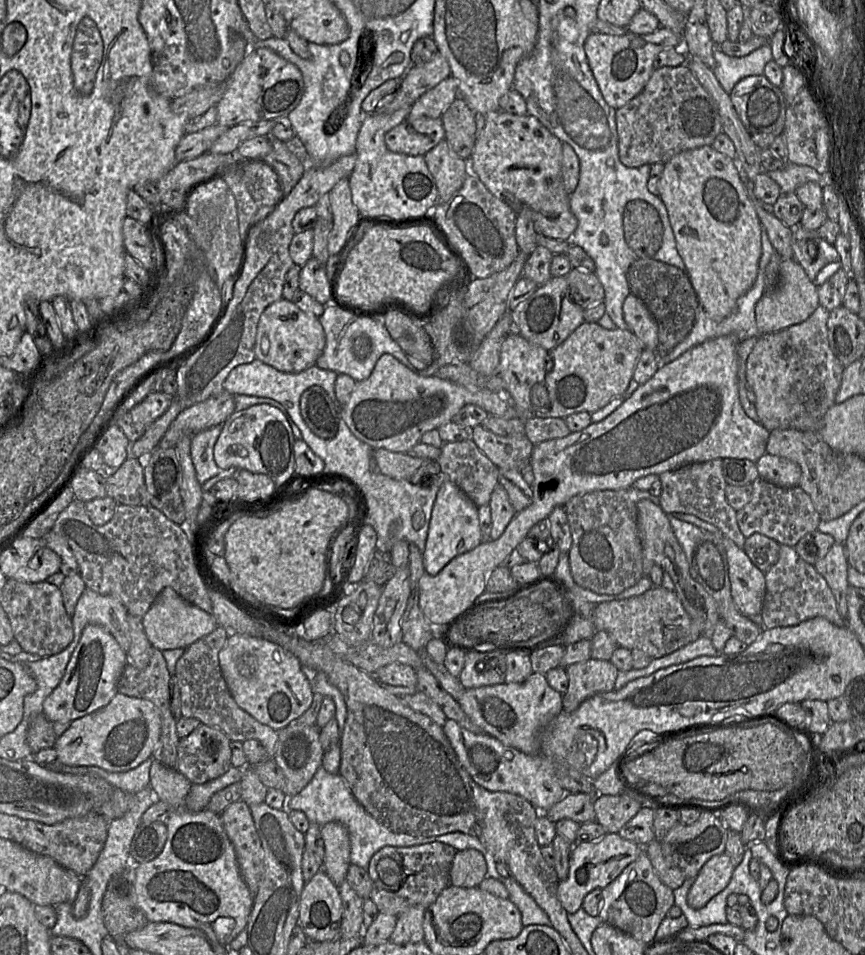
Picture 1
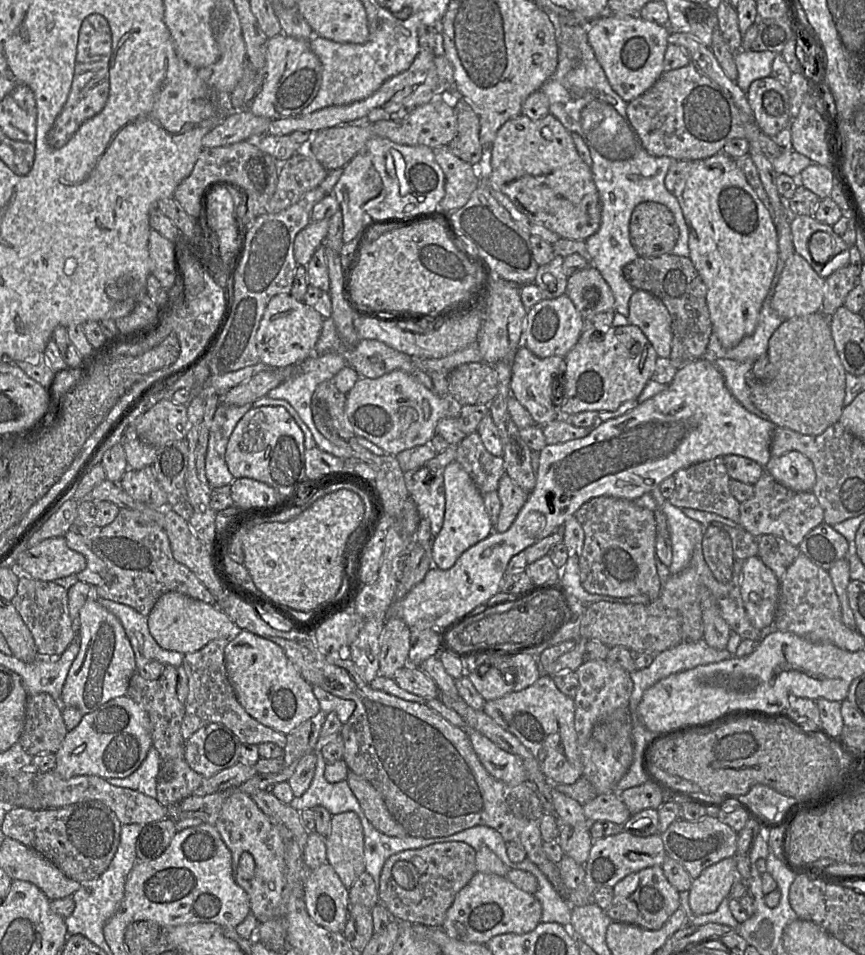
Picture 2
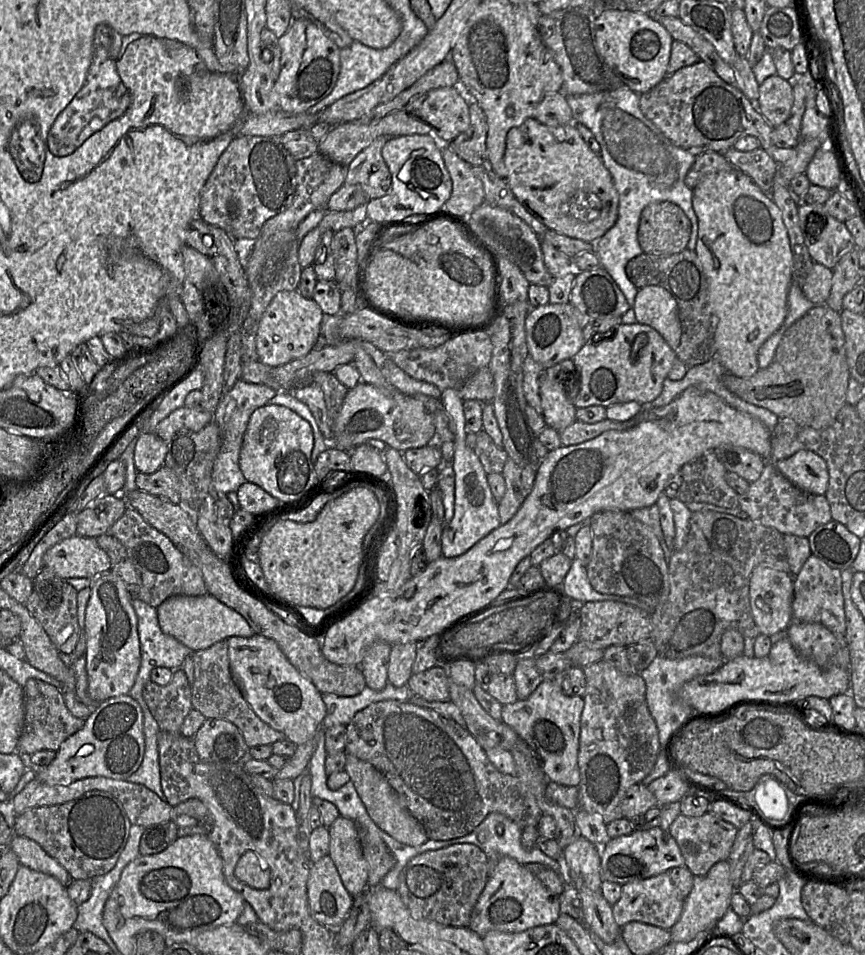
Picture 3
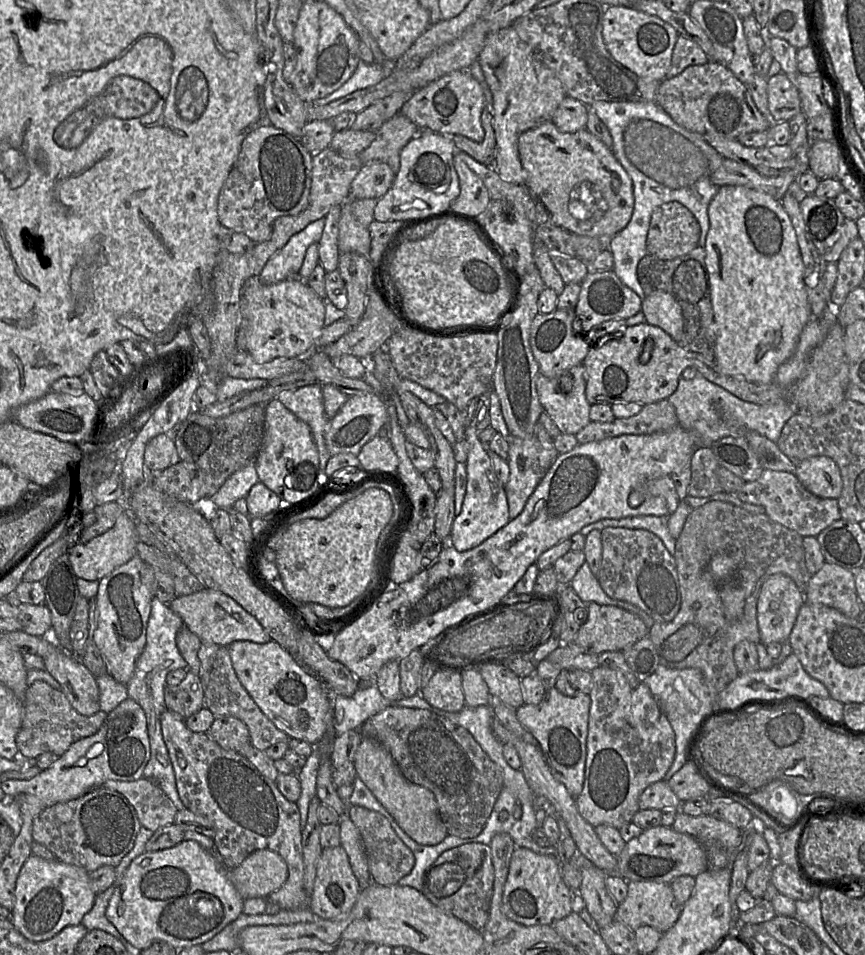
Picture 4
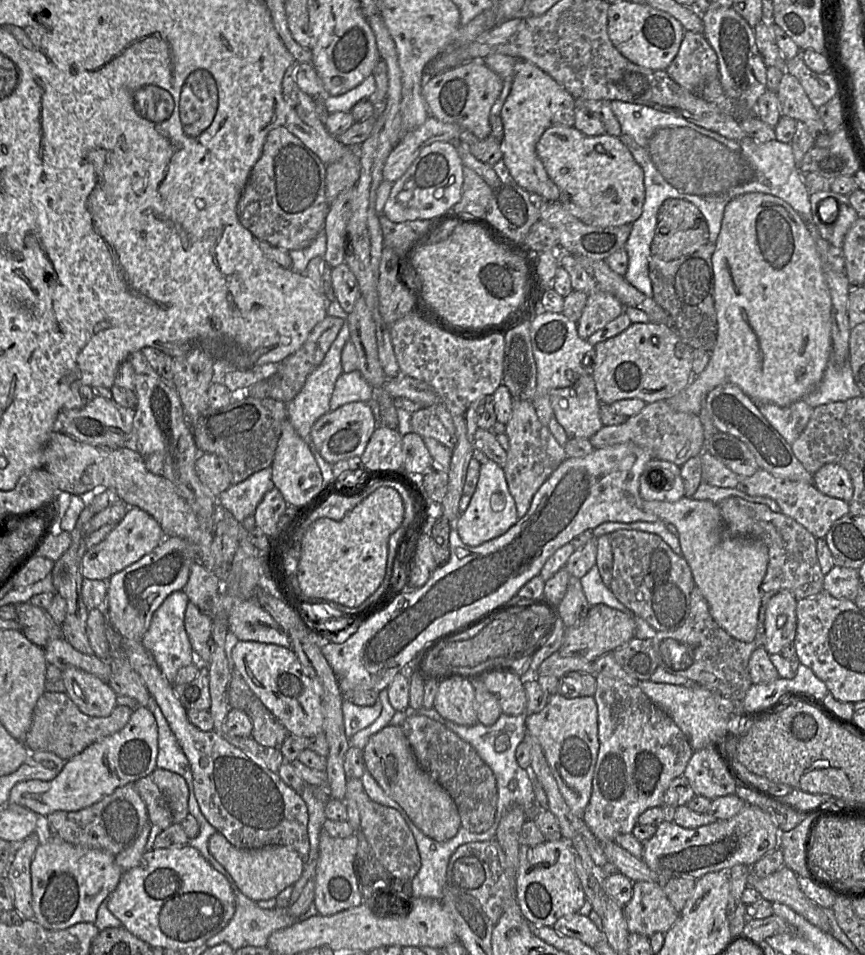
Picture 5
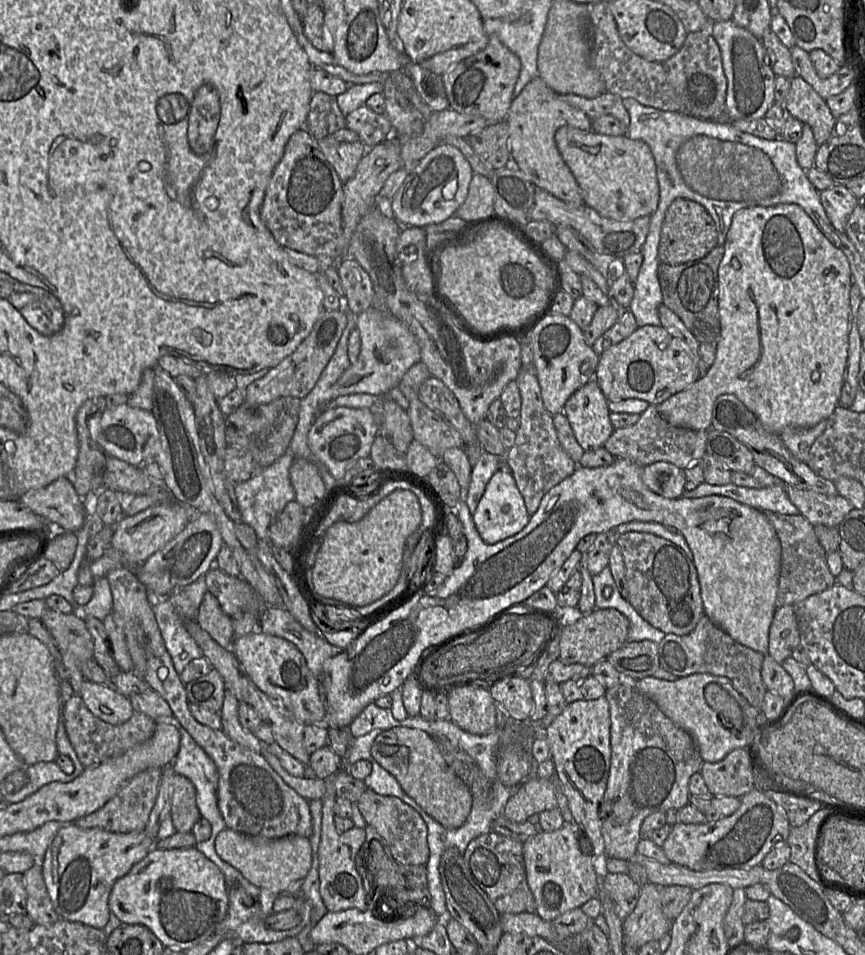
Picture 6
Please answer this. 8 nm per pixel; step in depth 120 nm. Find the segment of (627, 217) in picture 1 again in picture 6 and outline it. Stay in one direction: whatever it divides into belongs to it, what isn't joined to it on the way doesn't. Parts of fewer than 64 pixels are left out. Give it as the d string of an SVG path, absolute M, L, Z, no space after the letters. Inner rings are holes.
M677 198L668 207L662 224L658 258L660 263L679 265L706 256L717 243L717 228L707 210L698 202Z

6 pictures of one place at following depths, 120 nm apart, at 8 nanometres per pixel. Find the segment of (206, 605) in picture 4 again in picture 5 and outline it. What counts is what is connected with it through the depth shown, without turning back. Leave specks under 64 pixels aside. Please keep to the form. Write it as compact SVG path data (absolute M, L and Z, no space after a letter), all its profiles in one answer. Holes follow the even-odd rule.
M222 591L211 601L209 616L226 615L230 630L239 641L275 644L292 649L289 636L254 599L239 600Z

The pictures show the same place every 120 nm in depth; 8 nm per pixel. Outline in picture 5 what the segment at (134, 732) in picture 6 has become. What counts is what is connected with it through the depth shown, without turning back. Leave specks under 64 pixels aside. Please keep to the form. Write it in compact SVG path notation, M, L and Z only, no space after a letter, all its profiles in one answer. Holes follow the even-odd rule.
M45 691L35 705L24 744L30 753L47 751L68 761L91 744L120 731L132 712L130 707L117 705L107 717L91 717L82 713L66 693Z

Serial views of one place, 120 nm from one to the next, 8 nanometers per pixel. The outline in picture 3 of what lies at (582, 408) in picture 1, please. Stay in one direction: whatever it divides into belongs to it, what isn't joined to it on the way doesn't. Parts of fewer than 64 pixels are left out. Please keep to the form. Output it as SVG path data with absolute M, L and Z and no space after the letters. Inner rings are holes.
M643 324L620 325L612 338L602 341L594 335L572 358L580 375L580 391L574 406L605 408L615 404L637 402L645 404L655 400L662 392L663 383L677 358L664 338L652 327Z

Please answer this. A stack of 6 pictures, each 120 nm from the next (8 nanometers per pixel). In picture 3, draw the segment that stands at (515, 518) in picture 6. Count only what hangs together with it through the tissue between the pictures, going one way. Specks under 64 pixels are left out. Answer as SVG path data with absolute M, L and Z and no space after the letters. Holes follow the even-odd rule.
M448 388L441 392L442 408L451 416L456 426L455 453L452 467L455 473L454 516L444 524L441 536L442 556L453 558L467 552L479 540L501 525L498 502L494 499L485 472L474 450L466 445L467 430L463 412L463 400L458 390Z

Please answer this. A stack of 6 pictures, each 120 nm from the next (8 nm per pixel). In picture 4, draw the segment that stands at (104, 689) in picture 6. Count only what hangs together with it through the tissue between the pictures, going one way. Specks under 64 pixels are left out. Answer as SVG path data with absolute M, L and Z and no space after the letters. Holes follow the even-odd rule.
M58 646L43 660L45 670L60 683L61 691L79 714L91 716L100 711L96 677L79 659Z

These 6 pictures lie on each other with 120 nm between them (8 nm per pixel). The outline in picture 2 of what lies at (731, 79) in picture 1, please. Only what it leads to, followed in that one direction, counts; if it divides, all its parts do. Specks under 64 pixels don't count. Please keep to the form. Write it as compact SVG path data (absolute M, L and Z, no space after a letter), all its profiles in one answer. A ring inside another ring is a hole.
M739 51L734 53L737 68L735 83L743 92L747 92L750 84L771 74L771 65L776 56L772 51Z

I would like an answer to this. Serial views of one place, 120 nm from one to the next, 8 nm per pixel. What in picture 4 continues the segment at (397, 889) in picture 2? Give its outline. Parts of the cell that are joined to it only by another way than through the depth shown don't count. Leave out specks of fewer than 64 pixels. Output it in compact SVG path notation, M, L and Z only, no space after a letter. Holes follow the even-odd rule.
M467 843L444 851L426 870L422 893L438 908L481 931L490 915L494 868L491 848L483 843Z

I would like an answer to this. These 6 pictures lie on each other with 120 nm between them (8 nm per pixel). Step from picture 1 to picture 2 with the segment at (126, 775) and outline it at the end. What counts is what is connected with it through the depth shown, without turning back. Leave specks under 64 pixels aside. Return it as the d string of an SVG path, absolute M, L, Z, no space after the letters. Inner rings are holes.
M151 746L139 768L125 778L106 779L111 785L128 788L152 798L157 796L157 782L162 760L158 751Z

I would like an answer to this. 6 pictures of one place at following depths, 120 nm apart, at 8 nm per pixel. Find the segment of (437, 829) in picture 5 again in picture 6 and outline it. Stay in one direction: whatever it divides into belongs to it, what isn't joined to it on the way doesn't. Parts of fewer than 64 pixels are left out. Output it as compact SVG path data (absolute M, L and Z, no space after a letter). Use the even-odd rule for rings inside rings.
M390 728L376 737L371 755L396 778L403 791L442 826L455 829L464 824L472 809L472 794L447 765L433 737L416 728Z

